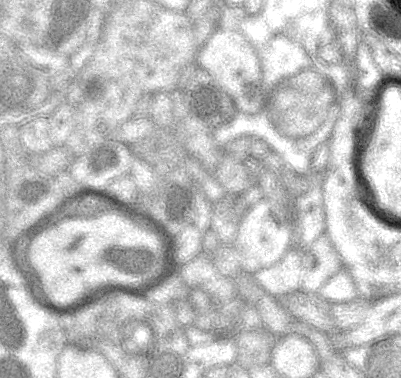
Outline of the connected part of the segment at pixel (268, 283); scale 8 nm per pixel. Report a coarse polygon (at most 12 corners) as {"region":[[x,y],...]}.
{"region":[[305,243],[255,279],[275,297],[300,290]]}

